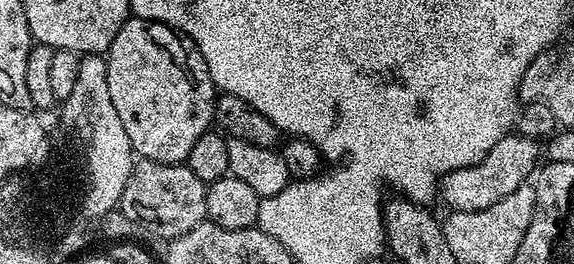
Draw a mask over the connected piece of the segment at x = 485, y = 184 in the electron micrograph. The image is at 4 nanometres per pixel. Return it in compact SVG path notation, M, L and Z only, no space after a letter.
M509 135L498 139L498 143L490 147L490 155L486 155L486 159L465 169L450 171L446 174L438 186L442 201L444 197L445 203L449 205L447 208L457 213L482 211L486 207L494 207L494 203L518 191L518 187L525 184L537 172L540 155L542 157L540 141L532 141L529 137L519 135Z

